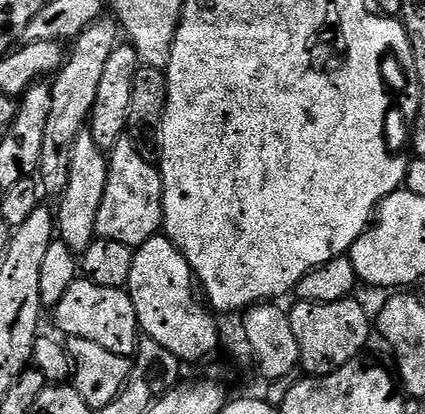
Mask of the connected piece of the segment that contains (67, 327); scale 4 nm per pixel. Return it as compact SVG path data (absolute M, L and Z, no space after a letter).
M78 277L71 289L63 293L63 301L52 308L51 315L65 337L95 341L95 345L103 345L103 349L108 349L110 353L132 357L137 354L137 344L143 338L139 317L135 313L135 305L128 290L95 285L84 277Z

